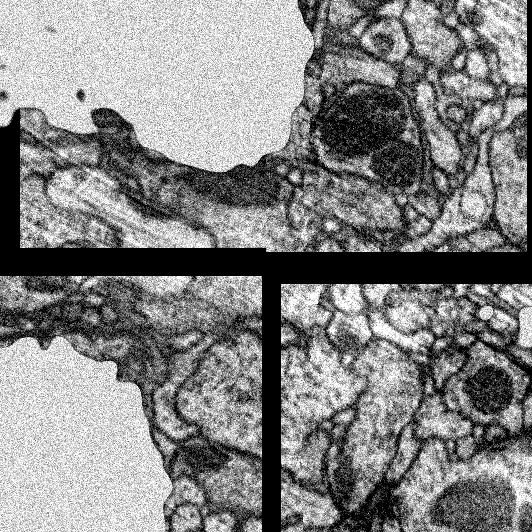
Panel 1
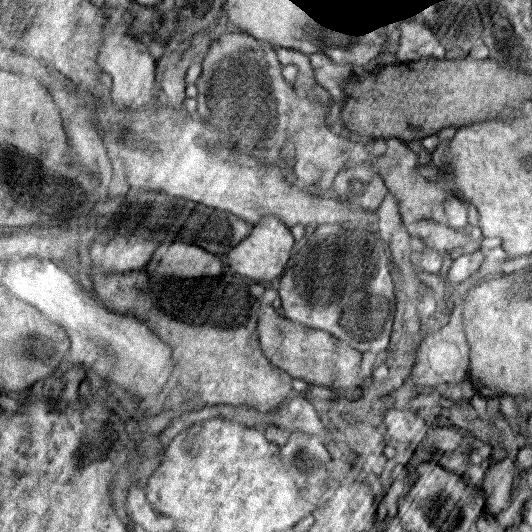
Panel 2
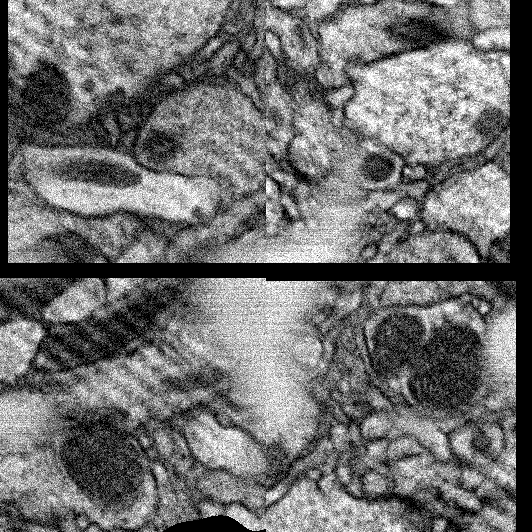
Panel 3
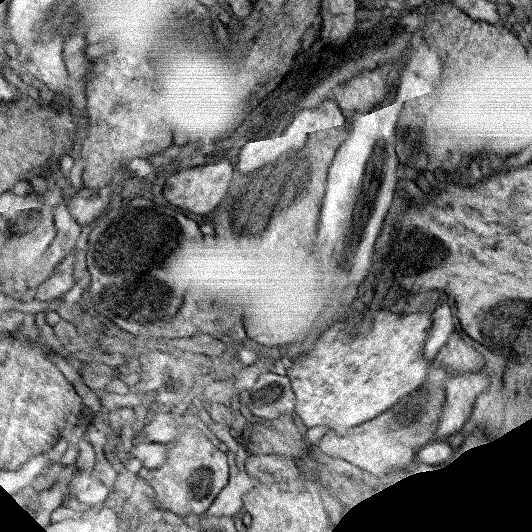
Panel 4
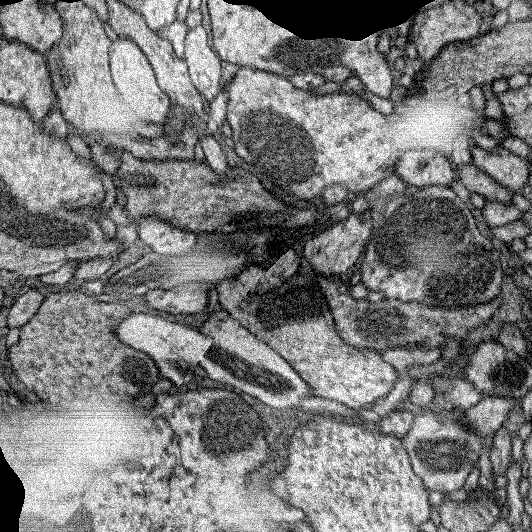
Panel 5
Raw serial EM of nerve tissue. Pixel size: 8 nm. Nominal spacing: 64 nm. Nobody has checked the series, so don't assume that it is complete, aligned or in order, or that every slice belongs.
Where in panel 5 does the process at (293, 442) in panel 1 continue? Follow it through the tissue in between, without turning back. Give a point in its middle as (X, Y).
(354, 480)

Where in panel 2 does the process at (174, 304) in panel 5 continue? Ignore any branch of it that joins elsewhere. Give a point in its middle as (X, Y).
(121, 254)

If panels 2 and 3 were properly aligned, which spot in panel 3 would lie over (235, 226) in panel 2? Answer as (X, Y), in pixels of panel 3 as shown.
(51, 359)

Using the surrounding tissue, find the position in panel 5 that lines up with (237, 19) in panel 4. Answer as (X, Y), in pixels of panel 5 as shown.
(223, 152)

